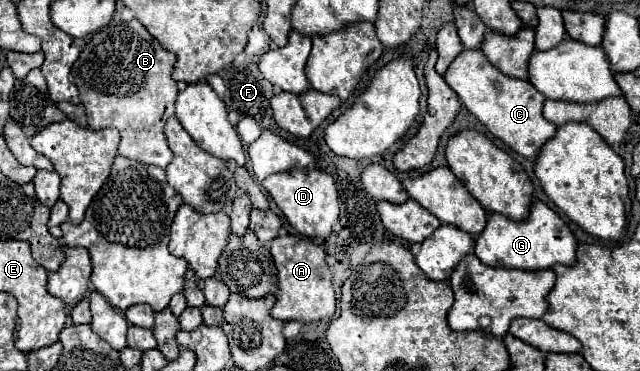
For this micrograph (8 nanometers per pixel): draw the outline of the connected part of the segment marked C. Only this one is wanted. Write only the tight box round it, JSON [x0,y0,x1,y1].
[444,50,556,158]

